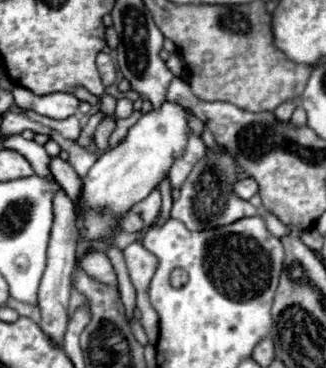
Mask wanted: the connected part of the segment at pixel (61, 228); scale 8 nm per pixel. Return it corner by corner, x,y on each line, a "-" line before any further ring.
59,189
55,193
53,201
53,227
51,227
51,237
49,237
49,249
47,249
47,267
41,279
39,287
39,309
41,309
41,329
45,335
51,337
57,345
63,343
63,335
69,323
67,317
67,307
69,307
69,293
71,293
71,273
75,269
75,249
77,249
77,239
79,239
79,227
77,227
77,211
69,195

